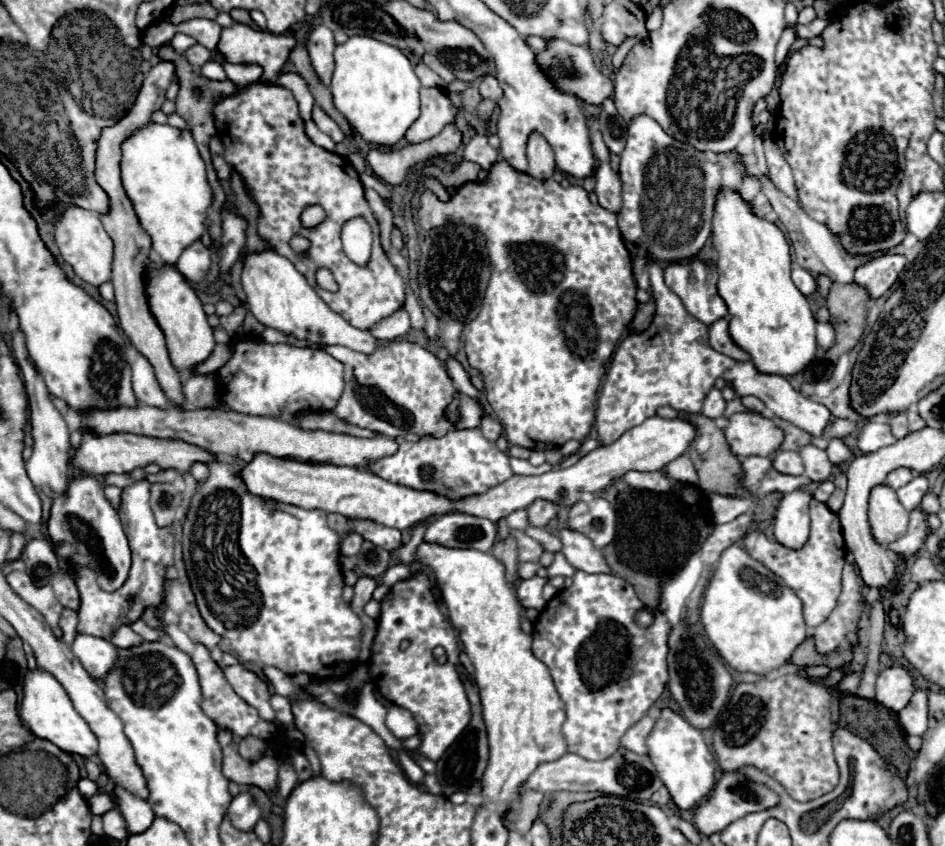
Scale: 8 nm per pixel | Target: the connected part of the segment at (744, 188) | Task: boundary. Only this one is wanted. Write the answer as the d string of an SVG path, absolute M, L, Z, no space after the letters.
M744 178L742 180L742 184L740 184L740 188L738 188L738 192L744 196L744 200L748 200L748 202L752 202L754 200L754 194L760 190L760 184L756 184L756 180L752 180L752 178Z

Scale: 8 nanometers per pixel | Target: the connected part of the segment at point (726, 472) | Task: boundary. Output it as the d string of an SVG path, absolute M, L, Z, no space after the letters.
M700 416L698 434L710 434L712 446L708 452L700 454L700 458L694 462L700 488L708 492L720 492L720 494L738 494L738 478L742 474L738 458L730 452L728 442L724 438L724 432L714 426L714 420Z

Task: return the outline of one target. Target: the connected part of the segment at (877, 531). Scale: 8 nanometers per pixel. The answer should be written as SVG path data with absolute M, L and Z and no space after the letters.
M876 486L870 494L870 526L878 544L892 544L908 530L908 512L896 500L892 488Z

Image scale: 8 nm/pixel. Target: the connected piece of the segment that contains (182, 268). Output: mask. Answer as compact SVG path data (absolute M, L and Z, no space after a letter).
M196 240L194 244L190 244L182 256L178 258L176 262L176 268L178 272L188 278L190 282L200 282L208 270L210 270L210 264L212 264L212 258L210 258L210 250L204 248L204 244L200 240Z

